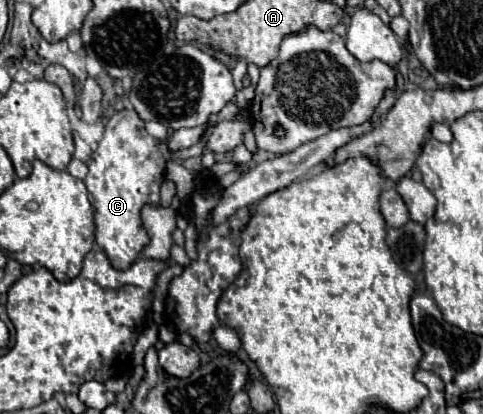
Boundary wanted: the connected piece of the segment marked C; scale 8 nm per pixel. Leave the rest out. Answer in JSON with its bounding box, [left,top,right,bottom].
[84,108,166,270]

